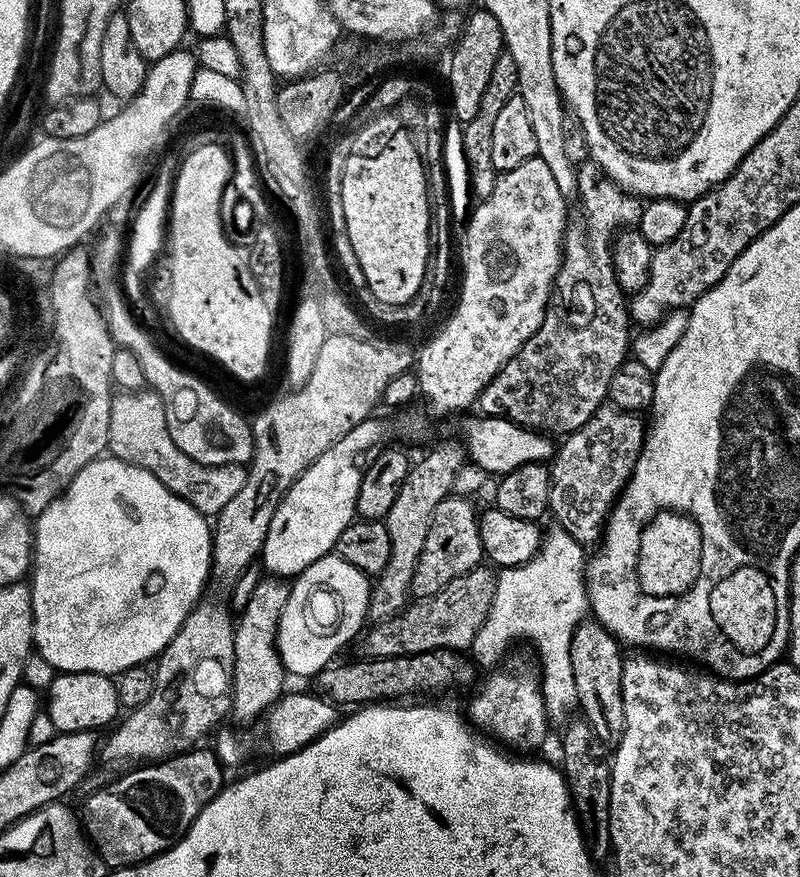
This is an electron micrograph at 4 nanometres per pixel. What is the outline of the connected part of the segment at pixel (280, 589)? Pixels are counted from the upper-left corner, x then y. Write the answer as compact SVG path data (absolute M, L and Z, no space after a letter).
M271 574L265 575L254 586L254 594L250 594L250 602L246 602L244 611L239 613L234 624L234 670L232 671L232 707L231 719L241 720L248 724L251 720L259 721L264 713L285 695L284 664L280 661L280 651L276 648L276 627L280 625L280 612L286 610L286 602L290 598L291 583L287 579Z

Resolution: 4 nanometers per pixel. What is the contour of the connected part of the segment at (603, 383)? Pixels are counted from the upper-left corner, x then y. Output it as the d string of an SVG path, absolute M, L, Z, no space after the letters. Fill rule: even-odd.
M591 158L584 161L576 169L576 177L578 178L578 186L576 187L576 196L580 200L580 208L584 211L584 236L580 232L572 232L572 230L564 233L564 259L560 261L560 269L556 275L556 283L552 289L552 295L548 301L548 308L544 311L542 318L542 326L538 326L538 330L533 334L524 345L518 350L518 354L514 354L514 358L510 358L510 362L506 362L506 366L502 366L502 370L498 370L498 374L484 387L478 401L479 411L485 416L503 416L506 420L512 420L519 424L521 428L530 428L541 434L553 434L552 432L562 432L561 434L569 434L577 431L592 414L597 407L603 405L608 398L608 387L610 386L610 378L614 378L614 370L618 370L618 366L622 366L624 360L630 356L630 332L628 336L628 328L630 329L630 308L626 303L626 294L618 286L616 275L614 274L614 266L612 265L612 241L617 232L621 230L632 230L637 227L642 218L642 210L644 204L641 197L633 196L632 193L624 191L616 185L607 174L602 170L602 166L598 166Z

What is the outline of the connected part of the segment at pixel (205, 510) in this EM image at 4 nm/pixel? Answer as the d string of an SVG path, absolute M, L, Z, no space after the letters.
M151 390L113 395L107 451L118 460L125 460L142 470L150 470L150 474L154 474L162 486L178 494L178 498L190 502L190 506L194 506L206 518L215 518L222 506L226 506L226 502L230 502L230 498L242 490L248 473L247 467L242 464L196 464L182 454L182 450L174 446L174 438L170 438L162 398Z

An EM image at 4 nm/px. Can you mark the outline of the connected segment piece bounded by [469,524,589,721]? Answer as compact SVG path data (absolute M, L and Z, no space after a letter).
M553 525L552 530L543 535L540 548L529 563L520 567L503 568L497 573L494 602L491 603L490 614L481 630L475 635L469 651L471 659L483 669L491 669L499 665L508 648L516 641L527 637L538 652L538 666L541 673L541 688L544 705L549 717L553 720L564 719L572 710L577 709L577 691L575 689L574 670L571 669L570 641L573 632L589 611L587 584L584 574L587 569L585 547L574 540L560 525Z

